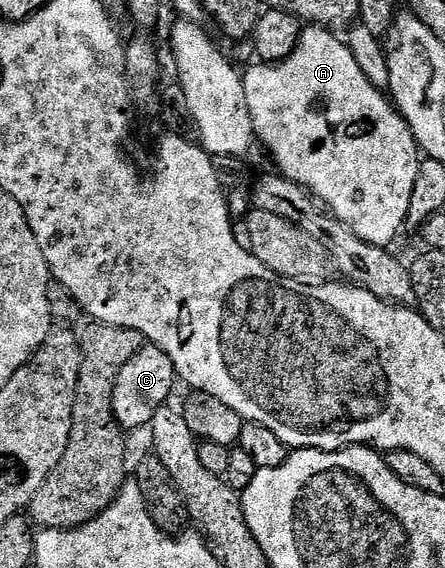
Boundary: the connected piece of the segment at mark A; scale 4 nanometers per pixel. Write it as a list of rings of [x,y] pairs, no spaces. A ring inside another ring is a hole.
[[[306,27],[300,38],[297,39],[292,54],[286,60],[279,64],[258,63],[257,68],[249,68],[243,72],[241,86],[245,91],[245,109],[249,112],[249,122],[253,125],[254,137],[259,141],[259,144],[261,140],[262,146],[266,149],[261,148],[267,153],[268,159],[273,159],[277,163],[275,168],[280,175],[305,188],[314,200],[328,209],[334,220],[339,220],[342,224],[347,225],[355,235],[363,238],[363,242],[389,246],[392,245],[393,240],[393,232],[389,228],[403,228],[406,225],[405,211],[411,200],[411,186],[415,171],[413,131],[409,129],[409,123],[405,121],[405,117],[401,115],[400,111],[387,98],[385,101],[384,96],[377,93],[376,88],[368,82],[369,78],[365,70],[357,64],[350,45],[345,40],[344,42],[336,40],[333,36],[336,35],[328,28]]]

